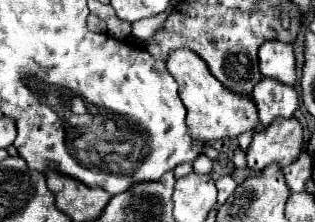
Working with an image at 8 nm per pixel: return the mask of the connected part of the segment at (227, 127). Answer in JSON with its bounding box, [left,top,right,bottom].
[166,48,258,142]

